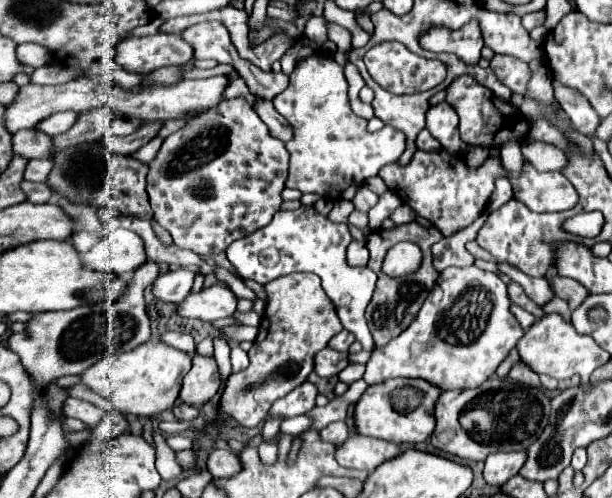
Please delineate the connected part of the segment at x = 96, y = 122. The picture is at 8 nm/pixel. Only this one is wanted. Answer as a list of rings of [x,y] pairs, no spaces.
[[[95,108],[95,112],[81,112],[75,126],[69,132],[53,138],[53,152],[83,144],[83,142],[101,140],[103,134],[109,130],[109,124],[113,118],[115,118],[115,112],[111,112],[111,108]]]

